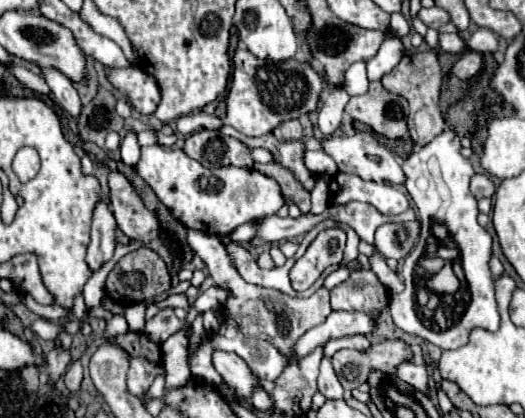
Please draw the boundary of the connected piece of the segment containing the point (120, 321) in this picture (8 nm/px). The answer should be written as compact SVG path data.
M113 316L113 318L107 322L107 328L105 328L105 338L107 338L107 336L117 336L117 334L123 334L125 330L127 330L125 316Z

